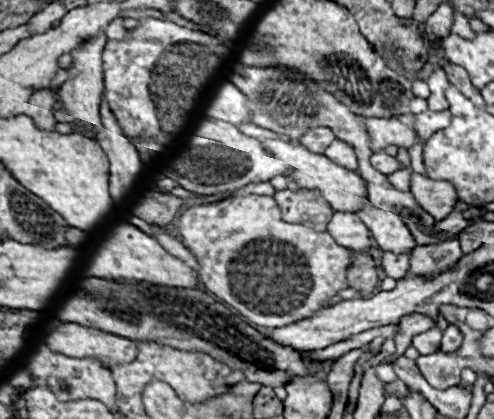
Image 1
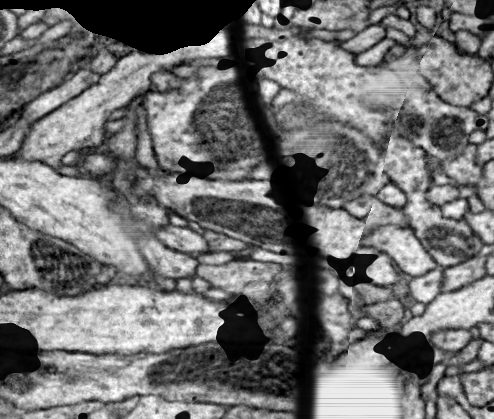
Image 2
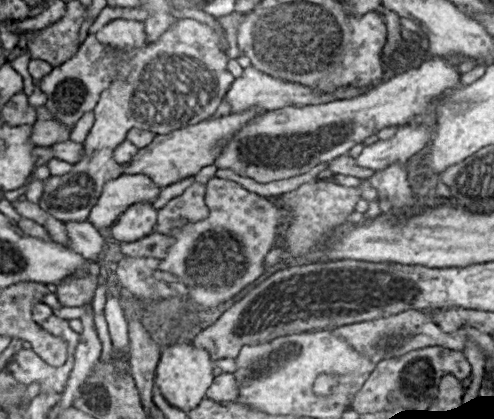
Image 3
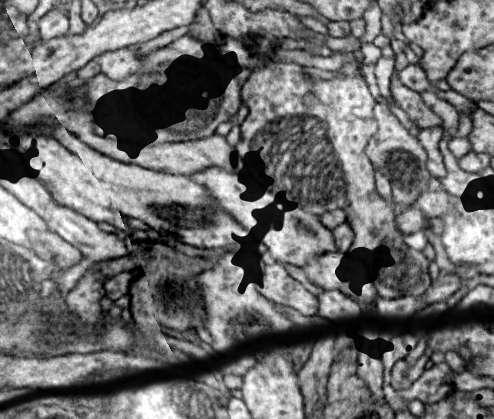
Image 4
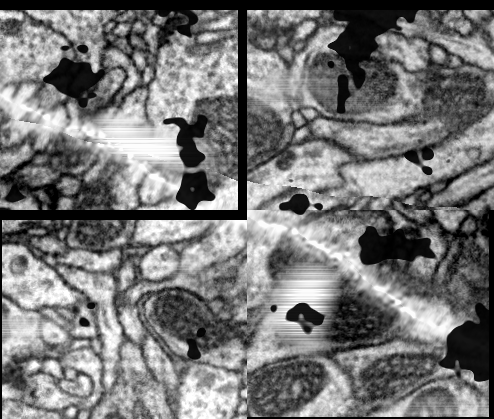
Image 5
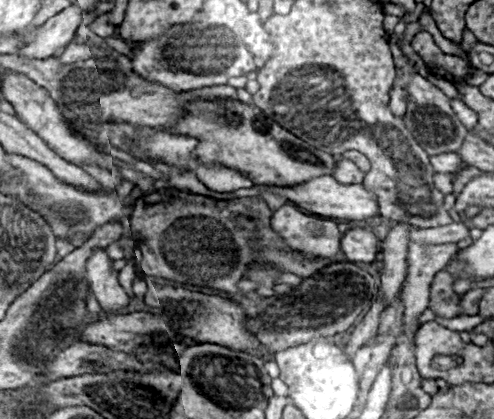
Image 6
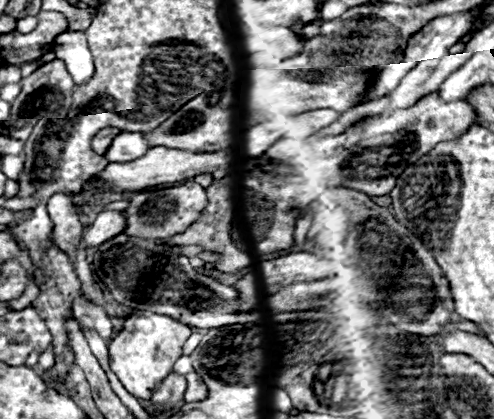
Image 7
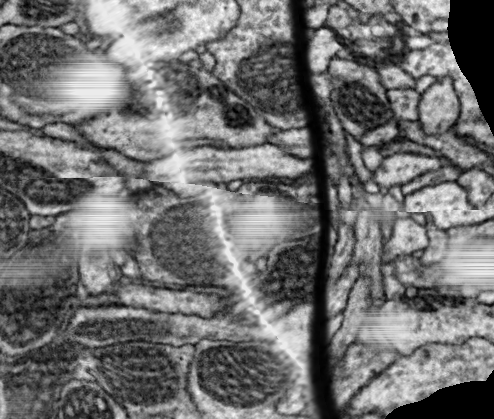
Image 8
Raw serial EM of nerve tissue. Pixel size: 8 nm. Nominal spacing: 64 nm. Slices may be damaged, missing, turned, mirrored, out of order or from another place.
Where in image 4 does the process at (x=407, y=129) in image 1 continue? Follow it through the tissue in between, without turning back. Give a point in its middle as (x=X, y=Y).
(x=434, y=202)

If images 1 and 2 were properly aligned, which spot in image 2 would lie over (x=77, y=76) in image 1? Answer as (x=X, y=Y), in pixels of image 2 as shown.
(x=117, y=127)

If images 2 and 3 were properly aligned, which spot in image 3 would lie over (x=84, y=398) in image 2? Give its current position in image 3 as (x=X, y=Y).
(x=478, y=307)

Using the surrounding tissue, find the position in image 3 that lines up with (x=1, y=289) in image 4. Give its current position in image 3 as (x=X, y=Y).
(x=485, y=197)

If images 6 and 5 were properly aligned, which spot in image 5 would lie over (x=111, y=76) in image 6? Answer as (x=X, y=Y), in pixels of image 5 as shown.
(x=437, y=109)

